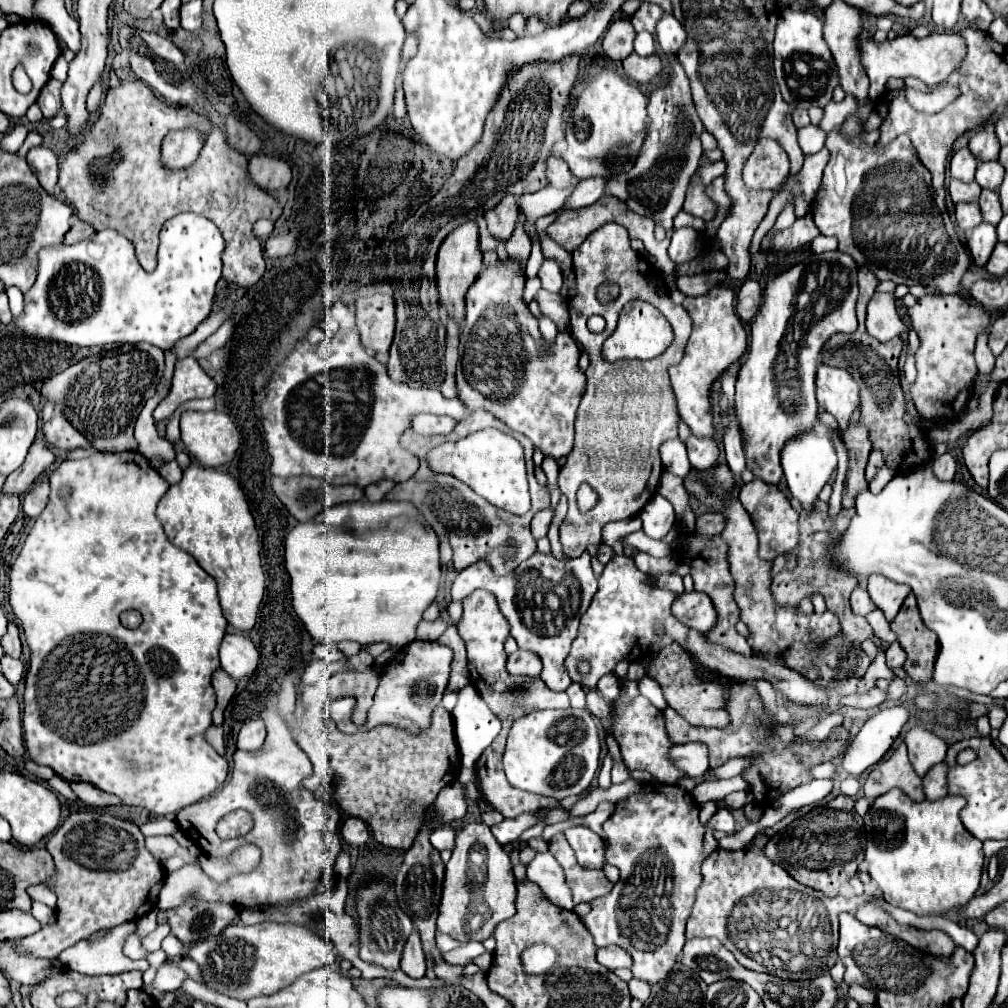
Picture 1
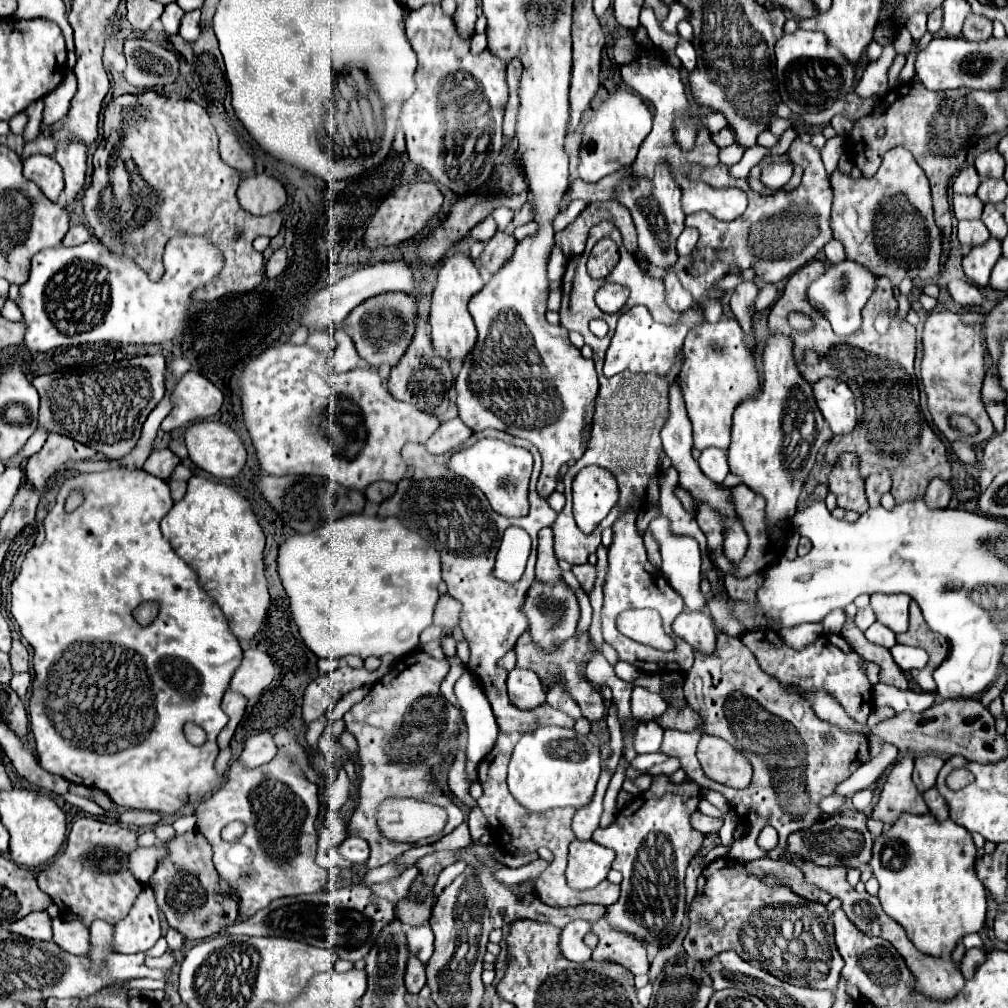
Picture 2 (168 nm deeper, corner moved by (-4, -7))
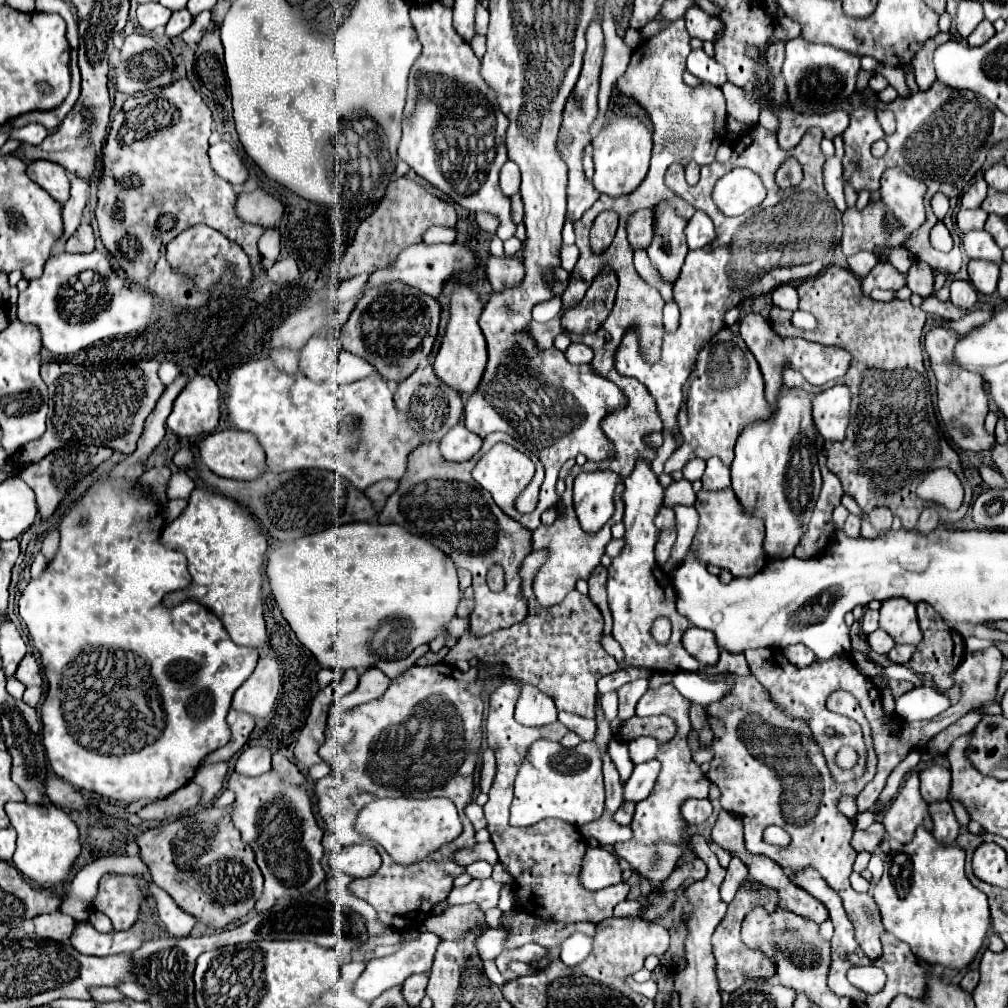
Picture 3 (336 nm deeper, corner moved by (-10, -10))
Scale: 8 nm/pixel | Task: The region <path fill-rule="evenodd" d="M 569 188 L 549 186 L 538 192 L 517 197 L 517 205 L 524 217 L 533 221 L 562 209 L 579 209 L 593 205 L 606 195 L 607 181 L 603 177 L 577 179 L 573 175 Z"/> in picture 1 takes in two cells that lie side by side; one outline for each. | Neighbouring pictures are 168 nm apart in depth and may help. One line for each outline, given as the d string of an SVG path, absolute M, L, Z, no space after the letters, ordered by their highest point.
M574 175L572 178L569 188L554 188L548 185L538 192L518 196L517 205L523 211L524 217L534 223L540 216L562 211L565 202L572 196L573 191L576 191L577 185L581 182L581 179L577 179Z
M603 177L581 179L576 191L573 191L572 196L565 202L563 209L579 209L595 204L603 195L606 195L606 187L607 181Z

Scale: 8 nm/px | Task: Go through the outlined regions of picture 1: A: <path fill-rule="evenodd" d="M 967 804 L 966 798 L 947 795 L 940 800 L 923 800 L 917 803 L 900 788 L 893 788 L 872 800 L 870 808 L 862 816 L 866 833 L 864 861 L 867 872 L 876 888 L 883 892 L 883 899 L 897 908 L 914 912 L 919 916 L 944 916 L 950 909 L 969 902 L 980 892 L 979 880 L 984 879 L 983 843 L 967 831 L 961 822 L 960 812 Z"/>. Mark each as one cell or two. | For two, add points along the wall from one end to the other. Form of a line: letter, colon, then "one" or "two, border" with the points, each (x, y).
A: one

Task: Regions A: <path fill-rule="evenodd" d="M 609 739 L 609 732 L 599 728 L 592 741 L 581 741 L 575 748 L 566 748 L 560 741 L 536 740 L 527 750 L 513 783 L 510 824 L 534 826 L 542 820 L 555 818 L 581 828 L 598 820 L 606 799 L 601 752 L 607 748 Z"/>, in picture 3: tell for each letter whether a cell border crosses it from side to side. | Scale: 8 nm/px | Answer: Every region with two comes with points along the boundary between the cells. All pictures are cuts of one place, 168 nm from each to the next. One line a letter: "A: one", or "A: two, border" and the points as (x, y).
A: one

